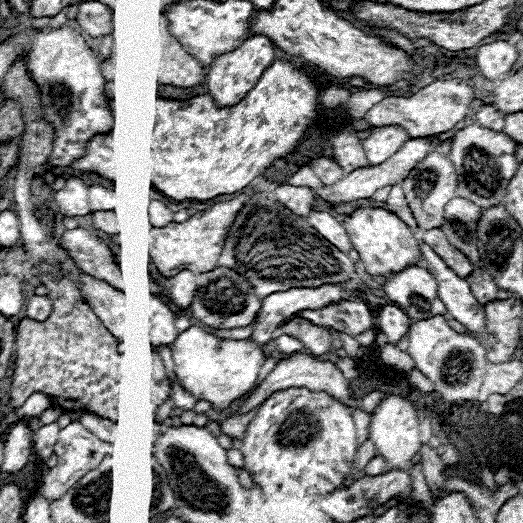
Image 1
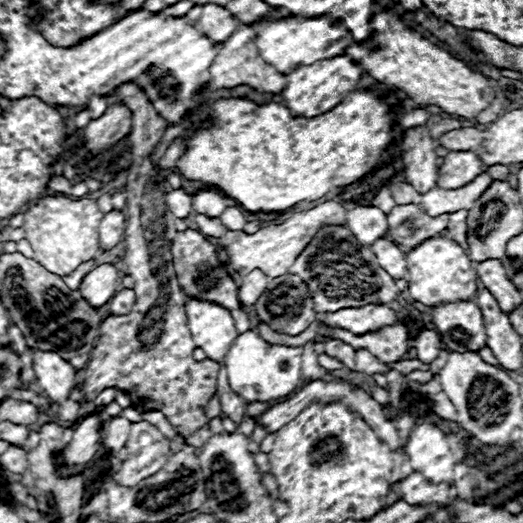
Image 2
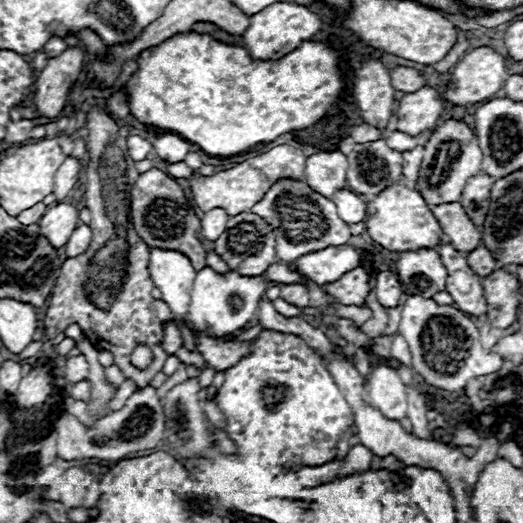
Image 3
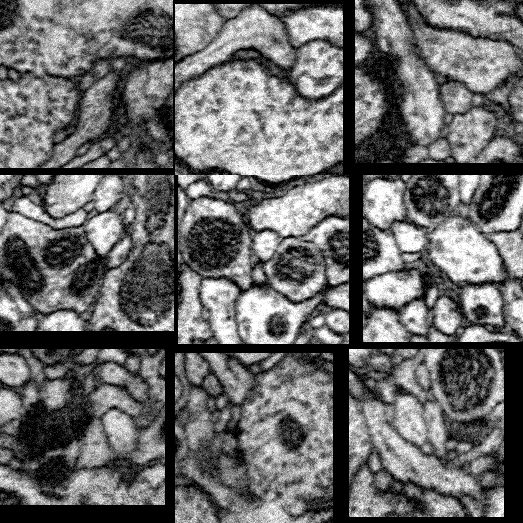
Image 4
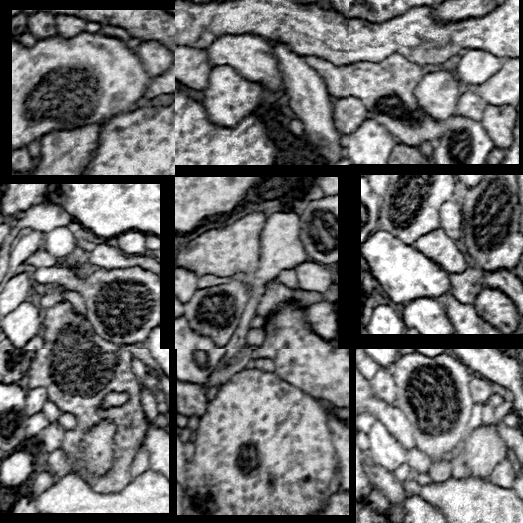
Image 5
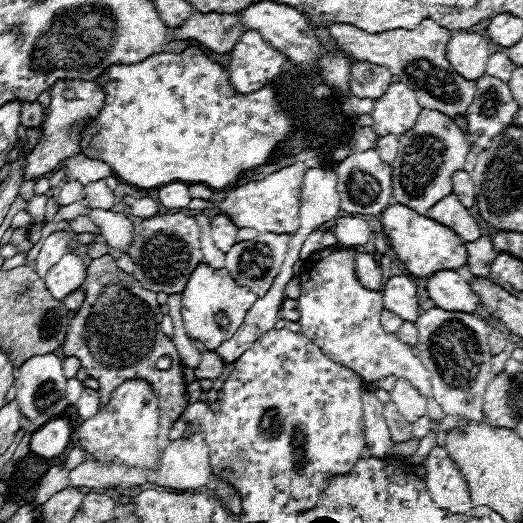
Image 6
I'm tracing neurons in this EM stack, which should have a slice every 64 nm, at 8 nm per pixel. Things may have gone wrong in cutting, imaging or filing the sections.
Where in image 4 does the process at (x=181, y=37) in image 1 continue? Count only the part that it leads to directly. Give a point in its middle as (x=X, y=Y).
(x=338, y=25)

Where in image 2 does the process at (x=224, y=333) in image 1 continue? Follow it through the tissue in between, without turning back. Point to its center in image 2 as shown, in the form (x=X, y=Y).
(x=390, y=345)

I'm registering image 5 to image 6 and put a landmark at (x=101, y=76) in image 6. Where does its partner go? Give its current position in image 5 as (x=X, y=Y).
(x=90, y=126)

